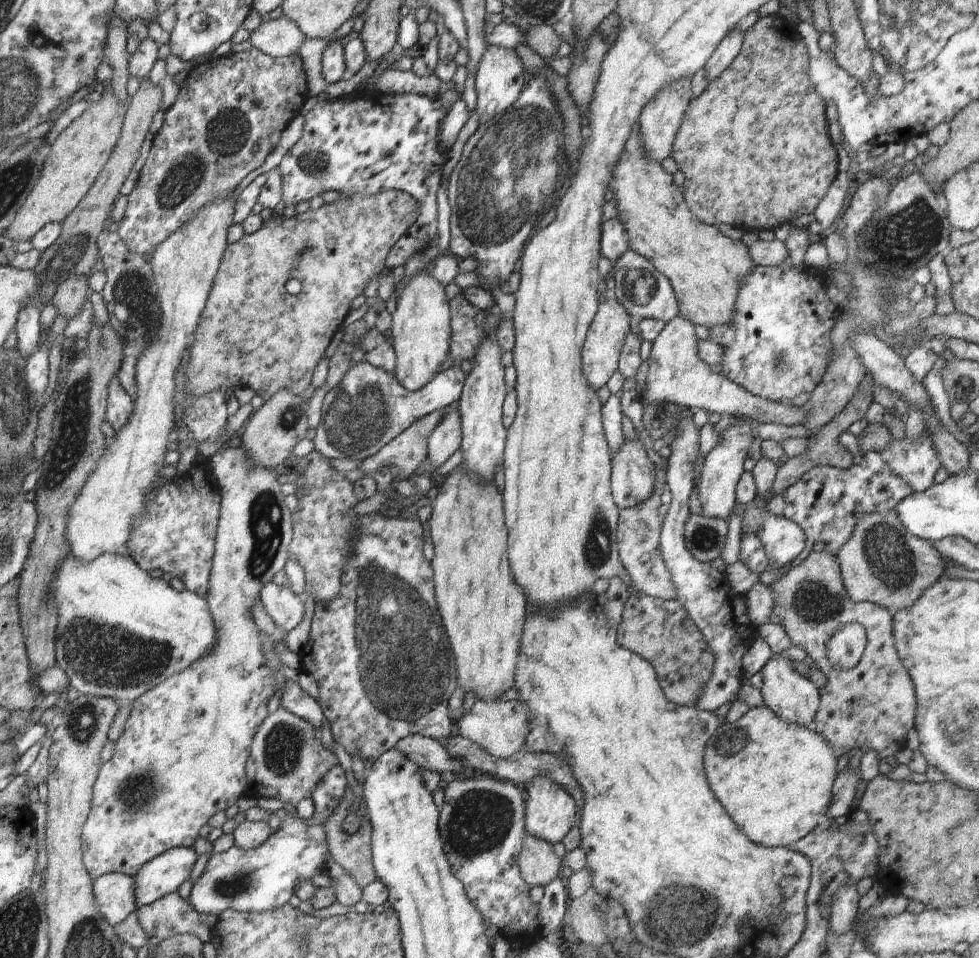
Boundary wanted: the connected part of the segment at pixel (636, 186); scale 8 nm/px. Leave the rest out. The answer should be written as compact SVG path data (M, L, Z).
M639 124L634 126L632 136L626 142L626 148L622 156L618 158L612 178L608 184L614 202L618 208L618 220L624 224L626 234L628 234L628 244L630 249L639 256L646 258L659 272L664 274L672 289L676 300L678 300L678 310L680 316L686 318L694 325L701 325L706 328L712 326L724 326L730 322L734 310L736 310L736 298L740 290L740 282L754 270L754 262L748 254L748 246L742 241L734 241L727 238L710 224L700 222L692 210L686 205L686 200L682 195L682 189L674 184L673 176L661 168L661 164L646 158L644 148L640 144Z

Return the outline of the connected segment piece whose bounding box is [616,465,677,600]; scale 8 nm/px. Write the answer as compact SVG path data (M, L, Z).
M655 466L654 493L641 504L628 509L619 510L617 525L617 548L622 567L633 581L633 586L645 596L654 599L676 600L677 591L671 580L670 572L666 568L661 547L660 534L662 534L662 520L659 517L661 495L666 489L665 468Z

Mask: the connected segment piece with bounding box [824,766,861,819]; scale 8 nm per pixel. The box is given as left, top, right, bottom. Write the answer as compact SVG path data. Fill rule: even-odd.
M846 766L841 773L837 774L832 786L832 799L824 818L838 819L851 810L860 781L859 768L852 771L849 766Z

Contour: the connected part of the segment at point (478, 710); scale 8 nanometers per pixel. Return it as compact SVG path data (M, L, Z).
M478 699L470 712L455 714L454 724L458 727L459 736L474 742L495 758L507 758L524 749L523 743L529 732L527 713L518 700L504 702Z

